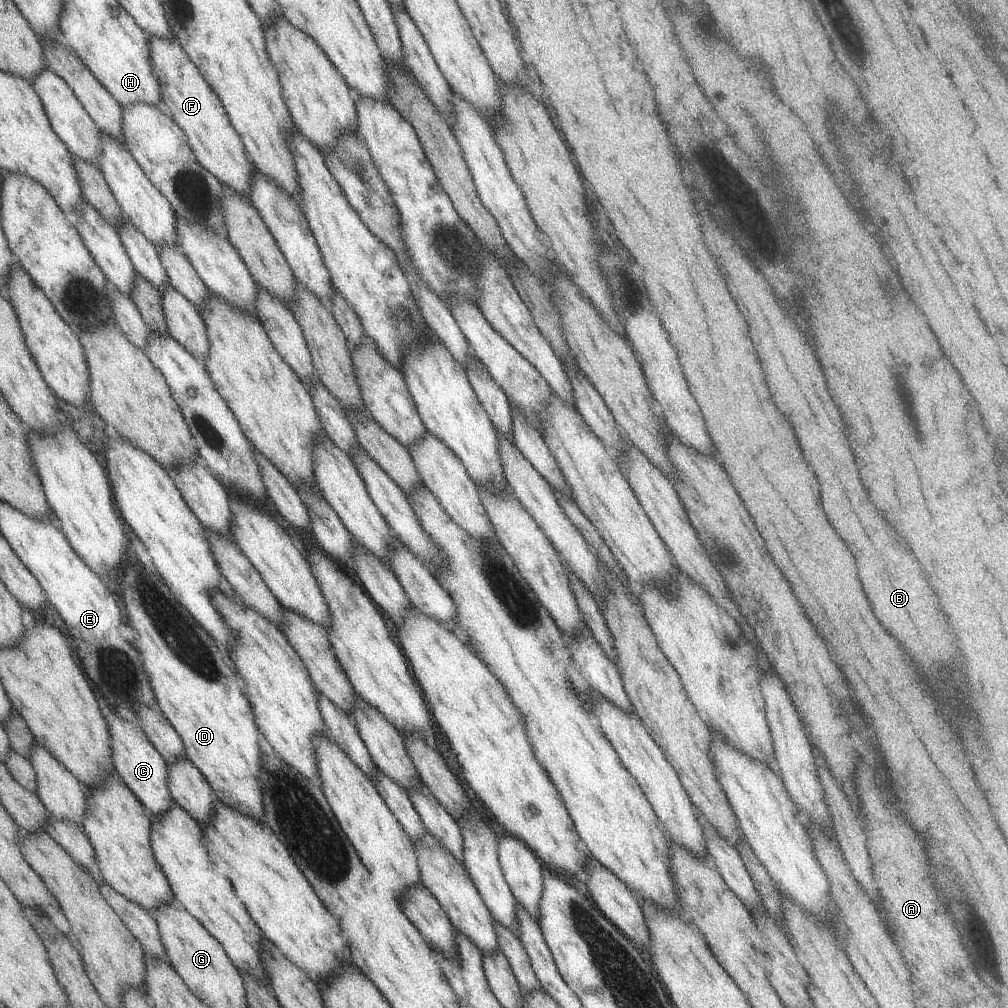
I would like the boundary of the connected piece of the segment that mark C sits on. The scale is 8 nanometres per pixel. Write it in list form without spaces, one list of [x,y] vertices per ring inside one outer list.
[[[103,705],[103,708],[103,716],[110,733],[111,759],[116,776],[136,795],[149,815],[161,815],[174,803],[167,785],[167,764],[165,760],[138,724],[118,716],[118,713],[112,708],[105,705]]]

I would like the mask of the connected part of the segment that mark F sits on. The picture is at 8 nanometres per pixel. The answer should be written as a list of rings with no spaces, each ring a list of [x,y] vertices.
[[[174,37],[150,38],[149,53],[151,68],[161,86],[162,106],[185,132],[198,162],[224,186],[234,189],[249,200],[254,166],[247,158],[242,139],[232,126],[218,95],[208,86],[198,67]]]

